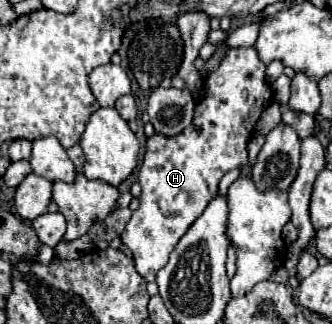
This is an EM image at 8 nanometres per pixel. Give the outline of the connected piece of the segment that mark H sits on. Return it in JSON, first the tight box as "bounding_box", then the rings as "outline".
{"bounding_box":[121,47,273,281],"outline":[[[253,47],[229,49],[227,57],[221,61],[221,67],[217,67],[217,71],[213,71],[213,75],[205,79],[205,97],[195,107],[195,117],[191,127],[193,131],[183,131],[183,135],[177,135],[175,139],[153,135],[147,141],[145,159],[139,171],[139,183],[141,183],[139,207],[133,211],[129,223],[125,225],[125,231],[121,233],[121,241],[133,253],[137,273],[145,281],[155,281],[157,271],[165,267],[169,251],[173,251],[177,239],[185,235],[185,231],[193,225],[193,221],[205,211],[209,201],[215,199],[219,179],[231,169],[245,169],[249,165],[247,141],[251,139],[251,133],[261,113],[271,105],[271,99],[273,91],[265,79],[265,63],[259,59],[257,51]]]}

